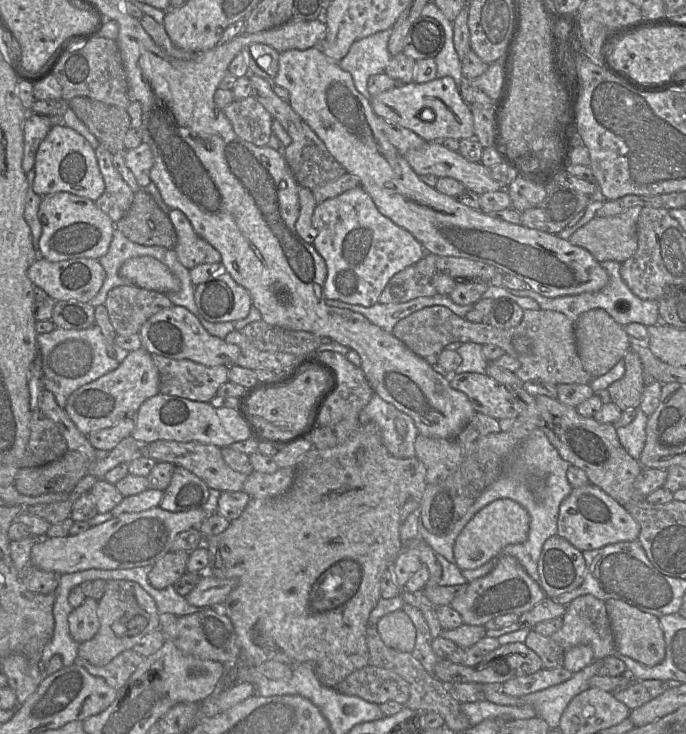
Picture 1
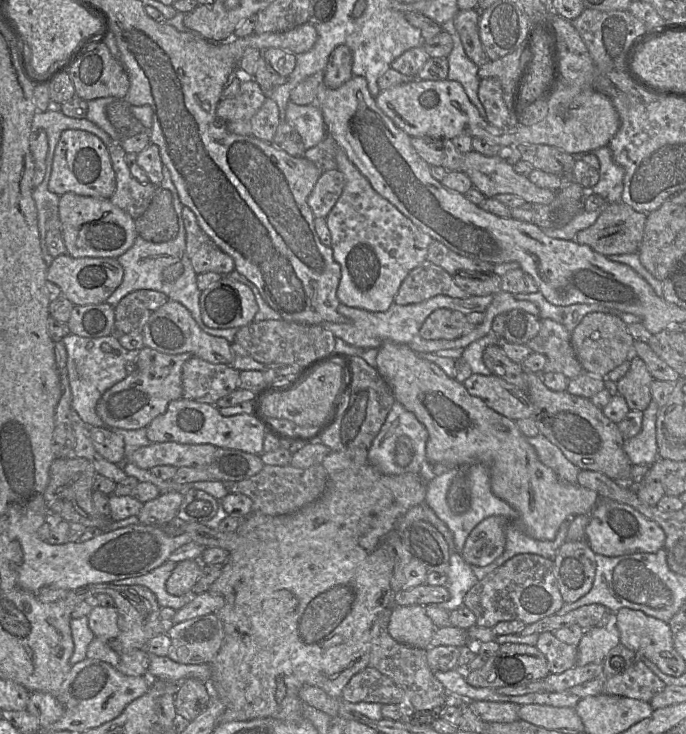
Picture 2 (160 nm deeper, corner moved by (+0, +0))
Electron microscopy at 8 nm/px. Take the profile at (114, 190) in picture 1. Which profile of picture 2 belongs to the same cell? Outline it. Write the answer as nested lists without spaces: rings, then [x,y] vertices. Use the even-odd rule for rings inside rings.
[[[113,142],[107,147],[116,177],[116,189],[109,200],[136,219],[149,207],[159,186],[150,182],[142,184],[131,174],[129,165],[125,161],[126,151],[121,143]]]

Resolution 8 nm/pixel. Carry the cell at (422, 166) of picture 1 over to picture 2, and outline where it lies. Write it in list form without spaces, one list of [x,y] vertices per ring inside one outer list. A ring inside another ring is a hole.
[[[476,151],[462,154],[461,171],[486,198],[514,194],[526,202],[549,204],[556,196],[557,191],[536,186],[498,156],[487,157]]]

